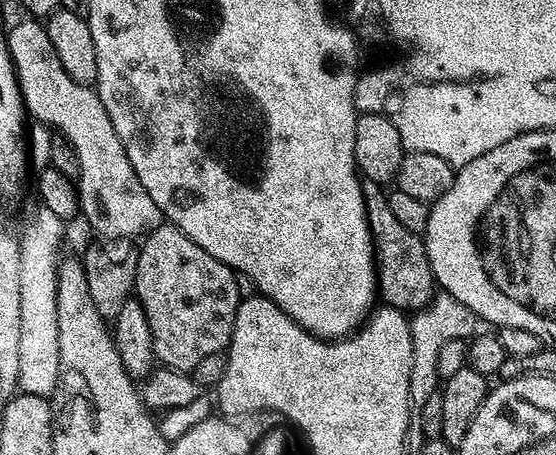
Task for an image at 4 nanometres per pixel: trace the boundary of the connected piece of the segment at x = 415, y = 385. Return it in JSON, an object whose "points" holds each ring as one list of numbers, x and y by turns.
{"points":[[448,291,434,294,426,307,418,310,410,320,412,345,411,379,408,380,410,404,417,409,425,404,429,395,438,390,441,378,438,375,438,361,440,348,444,343,470,338,477,327,477,315,470,308,459,302]]}

